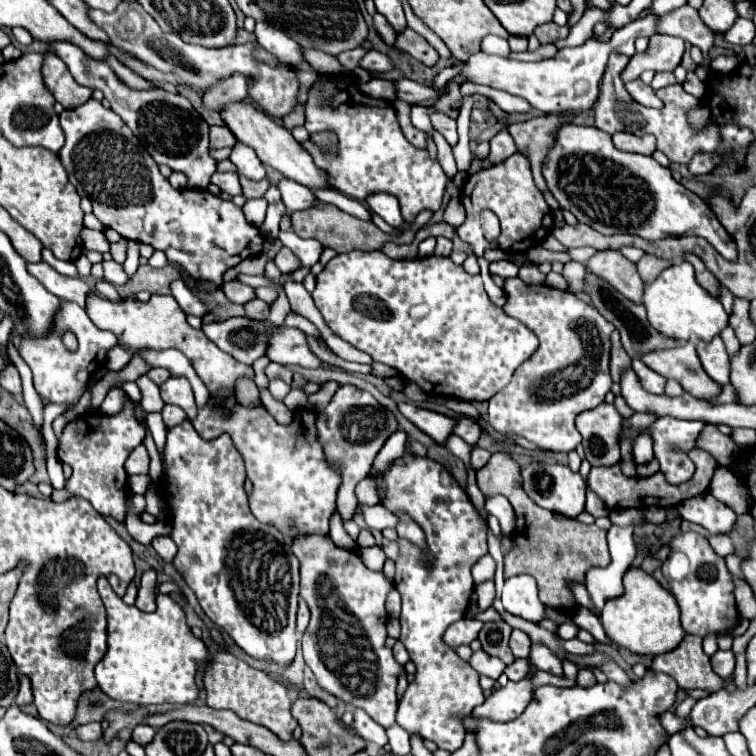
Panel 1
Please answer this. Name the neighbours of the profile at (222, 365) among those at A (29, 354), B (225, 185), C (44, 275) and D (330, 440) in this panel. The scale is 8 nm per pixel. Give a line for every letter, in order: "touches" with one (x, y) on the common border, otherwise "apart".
A: touches (100, 327)
B: apart
C: touches (86, 297)
D: apart

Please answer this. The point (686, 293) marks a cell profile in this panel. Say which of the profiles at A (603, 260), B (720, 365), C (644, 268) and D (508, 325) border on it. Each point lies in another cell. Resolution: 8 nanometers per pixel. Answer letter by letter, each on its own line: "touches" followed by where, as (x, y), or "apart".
A: touches (642, 295)
B: touches (707, 341)
C: touches (659, 273)
D: apart

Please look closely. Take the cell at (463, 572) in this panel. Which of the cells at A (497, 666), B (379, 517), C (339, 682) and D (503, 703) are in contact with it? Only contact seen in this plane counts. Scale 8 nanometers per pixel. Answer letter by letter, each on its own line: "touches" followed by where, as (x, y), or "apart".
A: touches (473, 668)
B: touches (388, 509)
C: touches (396, 712)
D: touches (477, 705)

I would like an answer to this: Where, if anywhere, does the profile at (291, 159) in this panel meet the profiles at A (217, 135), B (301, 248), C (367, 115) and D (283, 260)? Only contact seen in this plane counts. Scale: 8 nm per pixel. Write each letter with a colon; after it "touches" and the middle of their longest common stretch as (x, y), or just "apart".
A: touches (231, 132)
B: apart
C: touches (317, 164)
D: apart

